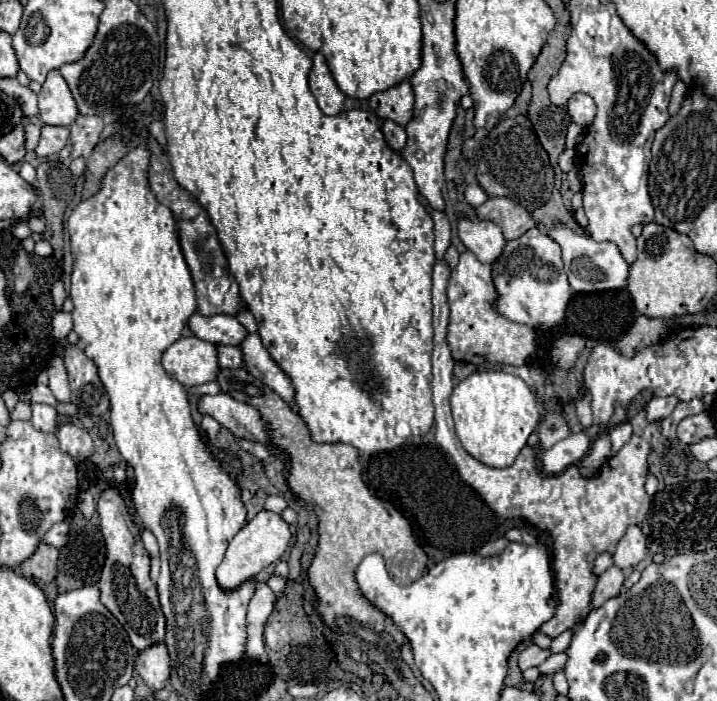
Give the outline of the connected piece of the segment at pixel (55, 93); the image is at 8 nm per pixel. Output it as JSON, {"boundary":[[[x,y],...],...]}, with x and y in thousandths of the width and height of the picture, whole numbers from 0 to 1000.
{"boundary":[[[68,103],[54,131],[54,165],[68,180],[99,180],[110,165],[93,117],[82,103]]]}

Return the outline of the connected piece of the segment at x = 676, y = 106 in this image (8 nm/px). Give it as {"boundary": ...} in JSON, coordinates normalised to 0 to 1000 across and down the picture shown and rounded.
{"boundary":[[[944,114],[939,126],[932,153],[934,165],[941,164],[947,158],[958,131],[960,126],[955,123],[955,120],[950,117],[950,114]]]}

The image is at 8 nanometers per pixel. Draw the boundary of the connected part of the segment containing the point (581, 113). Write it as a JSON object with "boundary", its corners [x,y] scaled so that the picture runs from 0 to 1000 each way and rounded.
{"boundary":[[[799,134],[791,146],[791,157],[808,180],[819,180],[830,168],[830,146],[821,134]]]}

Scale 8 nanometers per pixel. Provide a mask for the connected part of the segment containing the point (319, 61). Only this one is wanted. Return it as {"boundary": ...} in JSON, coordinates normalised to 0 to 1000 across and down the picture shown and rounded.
{"boundary":[[[442,74],[437,80],[437,97],[434,97],[434,106],[431,106],[431,126],[434,126],[445,154],[453,163],[464,165],[464,163],[473,163],[478,157],[481,134],[467,120],[464,108],[459,103],[459,94],[456,94],[448,74]]]}

